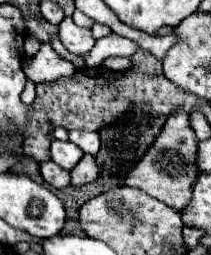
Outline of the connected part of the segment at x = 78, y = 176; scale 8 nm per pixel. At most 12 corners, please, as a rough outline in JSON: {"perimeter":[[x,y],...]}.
{"perimeter":[[83,156],[71,170],[71,186],[83,186],[97,178],[93,156]]}

